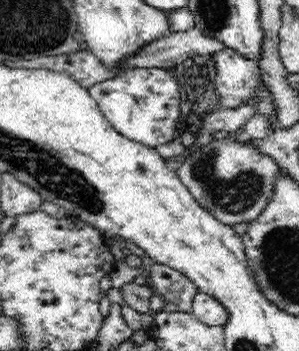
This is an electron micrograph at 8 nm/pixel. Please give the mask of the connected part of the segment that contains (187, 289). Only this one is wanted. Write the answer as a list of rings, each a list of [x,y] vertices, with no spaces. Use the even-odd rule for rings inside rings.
[[[159,263],[151,265],[145,275],[151,276],[156,295],[175,303],[179,311],[192,313],[192,303],[198,289],[189,277]]]

